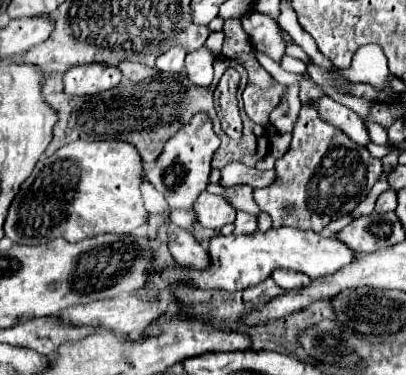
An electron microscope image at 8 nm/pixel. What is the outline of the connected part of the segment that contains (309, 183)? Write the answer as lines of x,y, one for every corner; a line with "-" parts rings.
301,82
301,92
299,98
303,102
301,106
301,114
299,114
299,122
293,130
293,142
289,152
279,158
275,162
275,170
277,170
277,180
269,186
269,188
261,188
255,190
255,202
259,204
259,208
263,212
267,212
273,218
273,228
281,228
281,226
291,226
291,228
299,228
299,230
313,230
313,232
321,232
331,220
337,220
345,214
349,214
373,188
373,184
377,182
379,174
383,172
381,160
373,158
369,154
369,150
361,150
359,144
353,142
345,142
345,134
337,128
333,128
331,124
323,122
317,114
317,110
309,104
309,100
317,100
323,96
323,90
319,86
315,86
313,82

